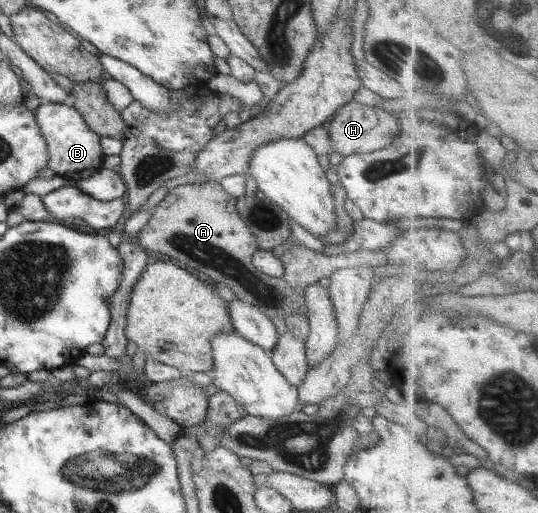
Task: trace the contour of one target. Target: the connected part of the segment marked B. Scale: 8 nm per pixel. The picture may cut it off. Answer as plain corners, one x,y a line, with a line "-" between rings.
42,102
34,112
40,134
48,145
49,164
55,175
72,179
88,179
103,169
105,154
100,144
100,135
93,131
84,121
84,117
76,107
65,103

